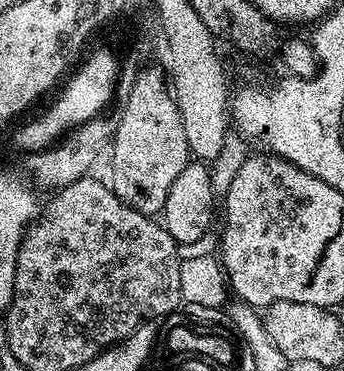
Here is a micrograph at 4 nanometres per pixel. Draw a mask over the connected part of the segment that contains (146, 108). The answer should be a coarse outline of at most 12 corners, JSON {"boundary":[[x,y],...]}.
{"boundary":[[138,70],[108,154],[114,194],[163,213],[192,158],[167,75]]}

